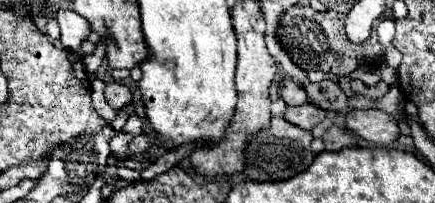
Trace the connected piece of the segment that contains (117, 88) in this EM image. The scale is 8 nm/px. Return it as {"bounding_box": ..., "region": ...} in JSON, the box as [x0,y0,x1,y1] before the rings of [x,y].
{"bounding_box":[105,81,131,111],"region":[[[113,81],[113,83],[109,83],[109,85],[105,87],[105,101],[107,101],[115,111],[119,111],[121,107],[125,107],[125,105],[131,103],[131,91],[129,91],[125,85]]]}

